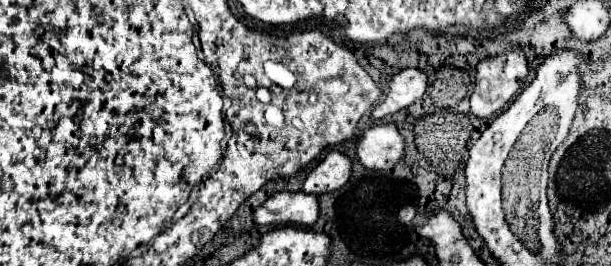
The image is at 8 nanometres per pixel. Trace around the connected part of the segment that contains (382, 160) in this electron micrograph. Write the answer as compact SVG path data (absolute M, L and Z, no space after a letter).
M389 123L365 129L357 141L355 153L359 163L367 169L389 171L403 157L403 147L405 143L401 133L393 123Z

